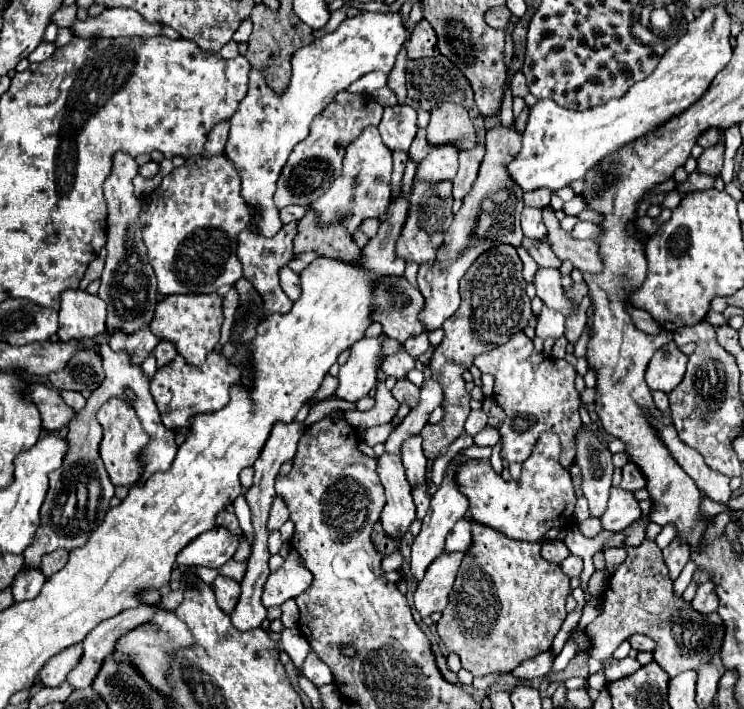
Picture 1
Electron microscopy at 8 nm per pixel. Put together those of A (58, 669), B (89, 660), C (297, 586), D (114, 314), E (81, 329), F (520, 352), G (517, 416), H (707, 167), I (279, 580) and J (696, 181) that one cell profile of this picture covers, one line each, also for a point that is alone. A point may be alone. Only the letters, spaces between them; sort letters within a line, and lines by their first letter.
A
B
C I
D
E
F G
H
J

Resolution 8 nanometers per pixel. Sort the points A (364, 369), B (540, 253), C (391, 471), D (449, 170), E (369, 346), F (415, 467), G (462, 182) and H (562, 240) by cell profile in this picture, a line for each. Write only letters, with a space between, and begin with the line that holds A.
A E
B
C
D
F
G
H

